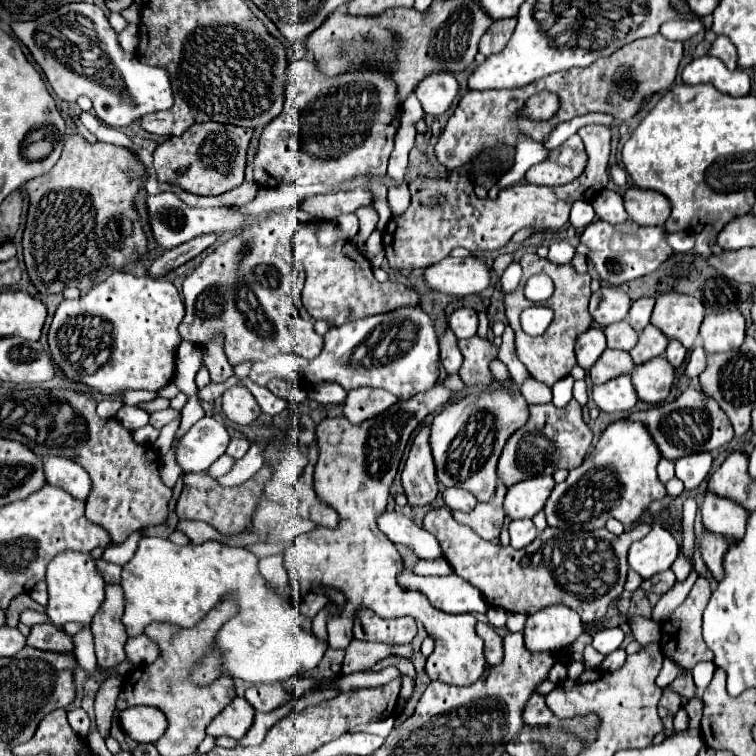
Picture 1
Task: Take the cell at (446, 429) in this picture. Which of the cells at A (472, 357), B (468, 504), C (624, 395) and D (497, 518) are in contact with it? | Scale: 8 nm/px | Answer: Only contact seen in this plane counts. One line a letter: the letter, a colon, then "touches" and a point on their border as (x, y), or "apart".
A: touches (481, 388)
B: touches (465, 490)
C: apart
D: touches (493, 493)

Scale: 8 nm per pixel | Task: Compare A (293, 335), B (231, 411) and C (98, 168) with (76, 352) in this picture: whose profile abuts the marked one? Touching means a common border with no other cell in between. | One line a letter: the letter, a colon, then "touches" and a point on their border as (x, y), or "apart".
A: touches (183, 316)
B: apart
C: touches (107, 278)

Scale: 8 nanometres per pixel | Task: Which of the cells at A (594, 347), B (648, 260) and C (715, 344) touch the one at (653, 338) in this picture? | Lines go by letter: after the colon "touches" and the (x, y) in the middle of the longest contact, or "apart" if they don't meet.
A: apart
B: apart
C: apart

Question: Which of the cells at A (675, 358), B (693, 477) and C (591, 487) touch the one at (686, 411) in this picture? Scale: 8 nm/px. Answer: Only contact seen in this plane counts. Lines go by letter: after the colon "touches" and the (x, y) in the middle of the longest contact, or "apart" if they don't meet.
A: apart
B: touches (694, 453)
C: touches (649, 434)

